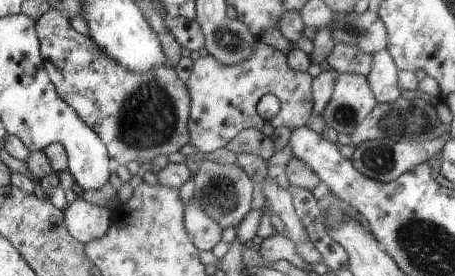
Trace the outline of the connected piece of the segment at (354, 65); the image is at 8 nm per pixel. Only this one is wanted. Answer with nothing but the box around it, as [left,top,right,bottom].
[325,44,372,77]

